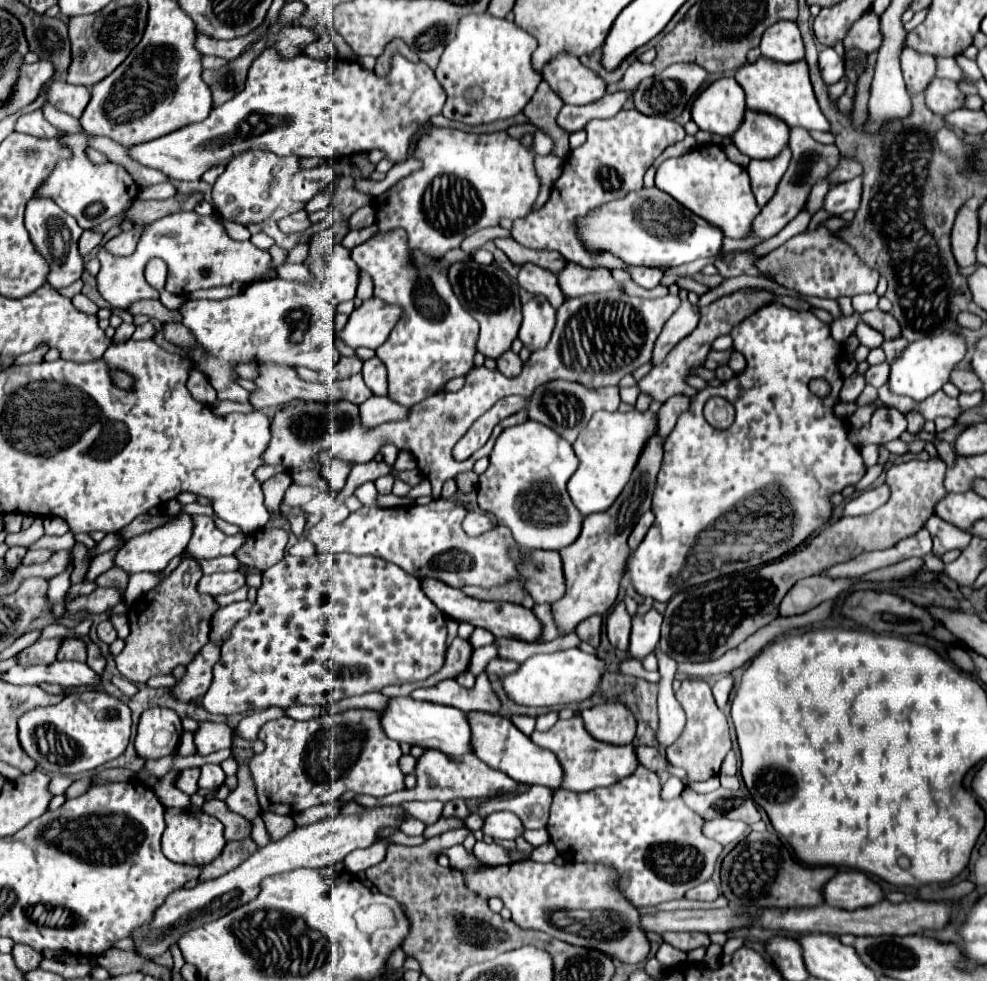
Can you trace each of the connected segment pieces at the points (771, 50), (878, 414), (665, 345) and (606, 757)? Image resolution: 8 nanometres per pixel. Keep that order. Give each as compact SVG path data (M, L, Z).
M783 19L767 27L761 39L761 55L781 63L801 61L805 51L803 51L803 41L797 23Z
M885 407L885 409L877 409L873 413L869 429L851 429L849 439L859 447L863 447L867 443L883 445L887 441L899 439L905 429L907 429L905 415L893 407Z
M680 288L679 296L681 305L675 315L671 315L671 319L665 323L659 339L655 341L655 351L653 351L653 367L663 363L663 359L667 357L667 353L683 339L687 337L699 323L699 307L691 305L688 299L688 291Z
M579 711L567 721L559 719L553 725L553 729L549 729L545 733L533 731L531 741L543 749L549 749L551 753L555 753L555 757L559 759L559 763L563 767L563 789L571 789L571 791L591 791L595 787L605 787L605 785L617 783L619 779L631 775L631 771L635 771L635 767L639 763L635 757L633 745L613 747L609 743L599 743L597 739L593 739L585 731L583 717L579 715Z

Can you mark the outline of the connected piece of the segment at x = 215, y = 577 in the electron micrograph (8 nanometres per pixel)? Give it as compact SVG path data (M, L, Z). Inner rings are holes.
M235 571L235 573L213 573L213 575L203 575L199 581L199 591L207 595L221 595L221 593L233 593L245 585L245 575Z

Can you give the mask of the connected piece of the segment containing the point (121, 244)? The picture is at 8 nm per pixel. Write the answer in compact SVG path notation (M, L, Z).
M135 223L127 231L121 231L117 237L113 237L111 241L105 243L105 249L113 255L131 255L139 243L139 235L143 233L143 227L145 225Z

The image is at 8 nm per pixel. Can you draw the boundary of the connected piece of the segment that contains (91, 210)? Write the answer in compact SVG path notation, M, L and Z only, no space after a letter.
M59 135L59 143L67 143L67 149L73 153L69 159L59 159L51 175L37 187L35 197L49 197L53 199L63 211L75 217L81 229L91 229L105 219L121 213L125 205L131 201L129 189L135 185L131 175L123 171L123 167L115 163L105 163L105 165L95 165L89 161L85 147L75 147L73 141L87 141L83 135Z

